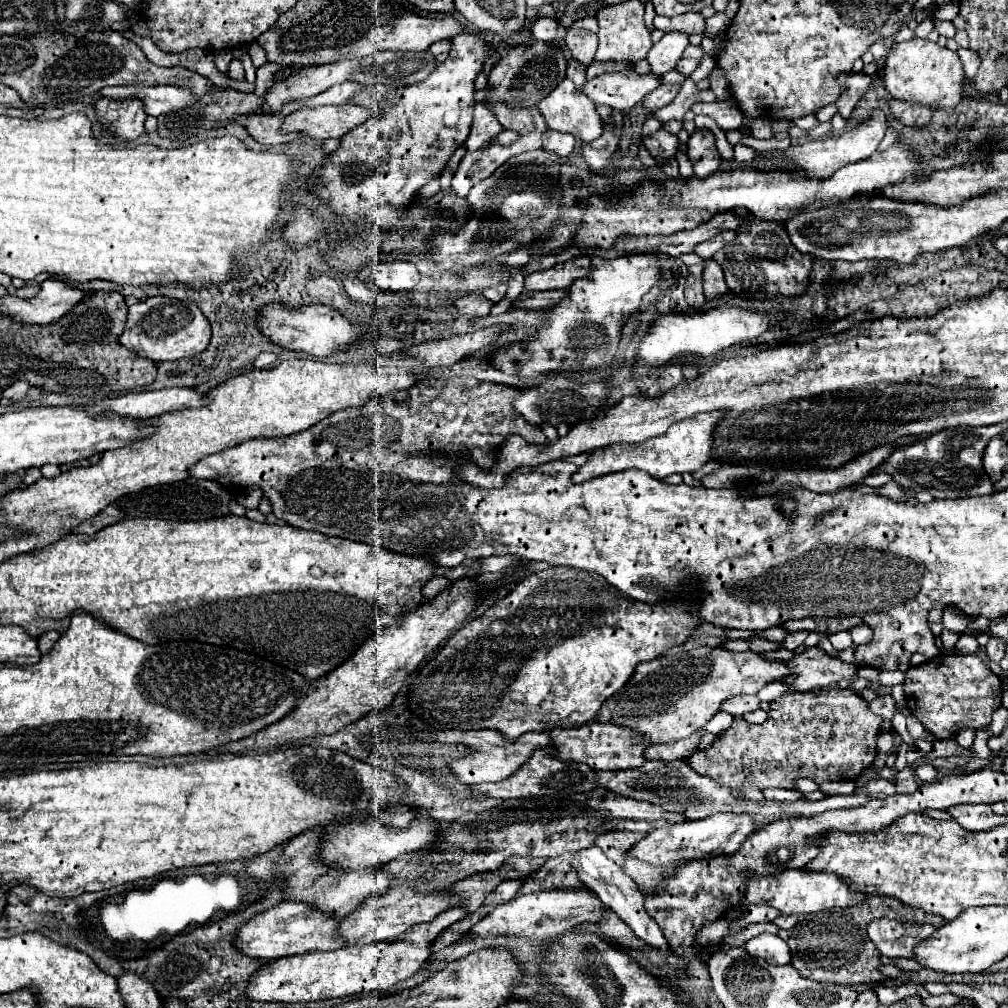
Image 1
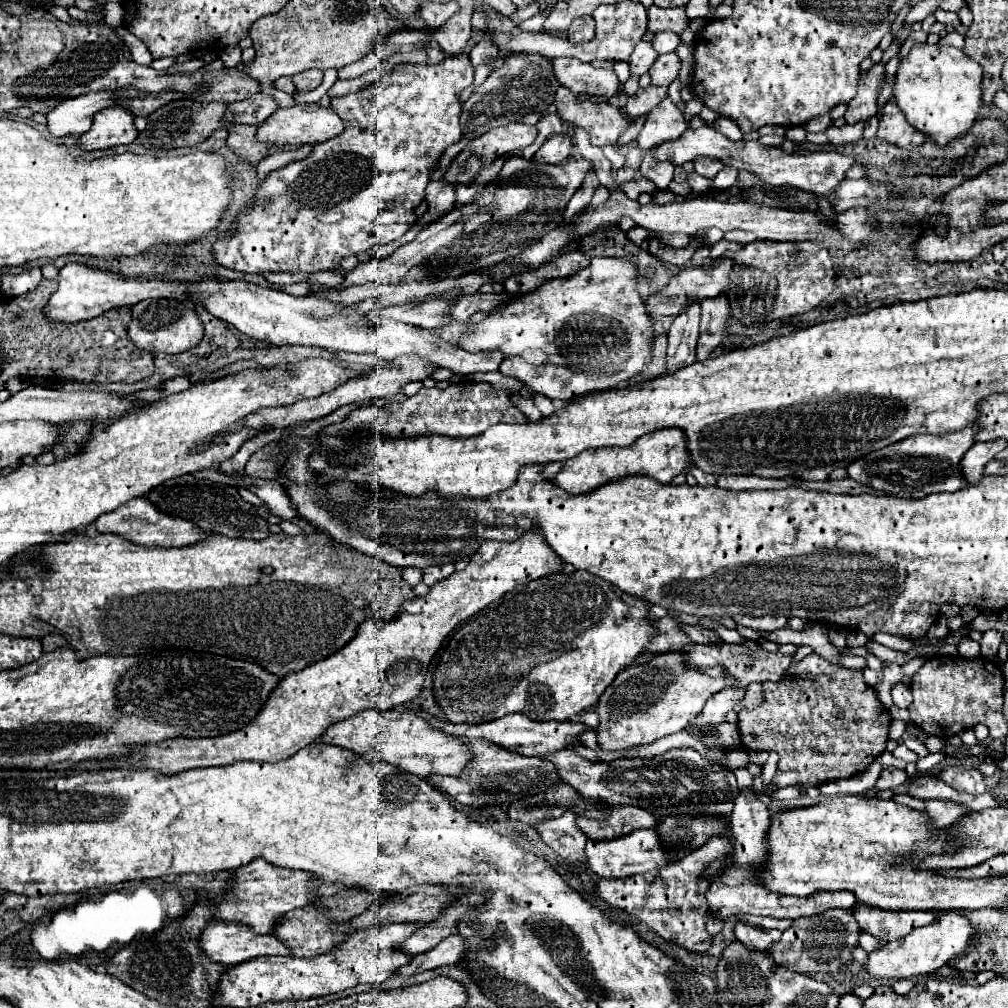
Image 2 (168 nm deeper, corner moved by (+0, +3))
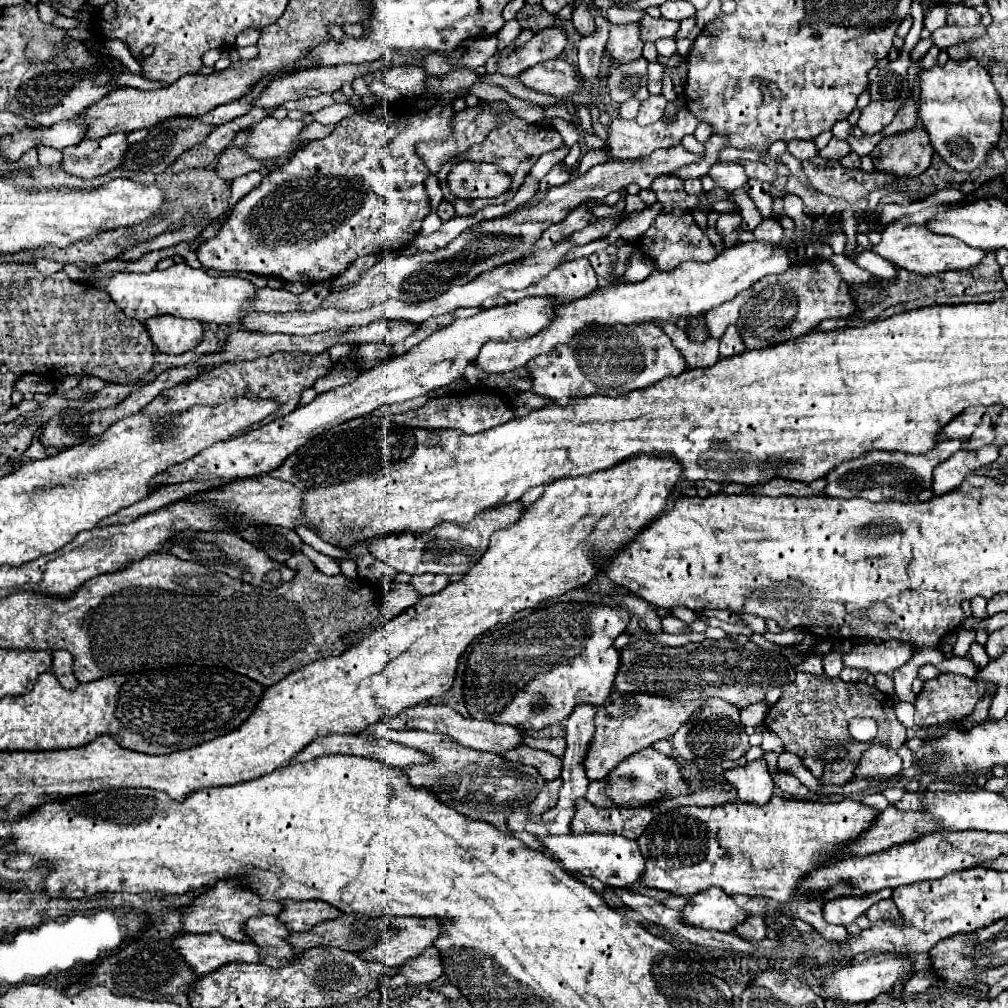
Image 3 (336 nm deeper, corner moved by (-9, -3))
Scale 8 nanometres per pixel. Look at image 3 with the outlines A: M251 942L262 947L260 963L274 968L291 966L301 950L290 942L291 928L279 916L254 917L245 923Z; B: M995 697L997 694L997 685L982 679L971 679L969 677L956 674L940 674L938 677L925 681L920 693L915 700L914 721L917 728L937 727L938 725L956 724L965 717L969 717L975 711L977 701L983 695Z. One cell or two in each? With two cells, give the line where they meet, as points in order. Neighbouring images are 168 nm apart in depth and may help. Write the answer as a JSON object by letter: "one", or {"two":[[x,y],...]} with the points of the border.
{"A":"one","B":"one"}

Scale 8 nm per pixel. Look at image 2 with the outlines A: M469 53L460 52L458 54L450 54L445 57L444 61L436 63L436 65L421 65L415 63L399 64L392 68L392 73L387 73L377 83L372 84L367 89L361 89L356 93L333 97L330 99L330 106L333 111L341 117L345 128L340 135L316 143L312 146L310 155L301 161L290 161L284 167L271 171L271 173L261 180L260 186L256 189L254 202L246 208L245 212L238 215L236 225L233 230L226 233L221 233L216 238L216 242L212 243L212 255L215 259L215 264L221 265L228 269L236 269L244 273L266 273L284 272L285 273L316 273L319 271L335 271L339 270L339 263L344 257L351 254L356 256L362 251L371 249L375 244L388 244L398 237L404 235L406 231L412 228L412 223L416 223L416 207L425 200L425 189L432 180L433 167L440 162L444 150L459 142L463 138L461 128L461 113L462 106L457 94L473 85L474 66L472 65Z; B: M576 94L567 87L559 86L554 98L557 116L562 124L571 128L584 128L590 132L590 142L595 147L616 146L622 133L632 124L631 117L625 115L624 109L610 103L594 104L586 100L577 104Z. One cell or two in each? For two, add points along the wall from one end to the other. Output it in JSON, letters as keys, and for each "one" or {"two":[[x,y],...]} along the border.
{"A":"one","B":"one"}

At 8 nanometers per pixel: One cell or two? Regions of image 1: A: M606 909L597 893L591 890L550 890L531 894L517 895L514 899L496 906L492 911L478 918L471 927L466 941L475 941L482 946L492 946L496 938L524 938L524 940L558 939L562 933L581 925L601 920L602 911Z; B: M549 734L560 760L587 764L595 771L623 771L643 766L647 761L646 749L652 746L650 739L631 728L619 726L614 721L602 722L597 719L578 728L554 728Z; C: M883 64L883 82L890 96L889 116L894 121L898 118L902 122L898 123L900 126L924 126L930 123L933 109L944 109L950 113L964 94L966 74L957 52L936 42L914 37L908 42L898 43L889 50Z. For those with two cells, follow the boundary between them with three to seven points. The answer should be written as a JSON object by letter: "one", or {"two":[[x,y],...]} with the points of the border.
{"A":"one","B":"one","C":{"two":[[890,98],[923,103],[933,108]]}}

